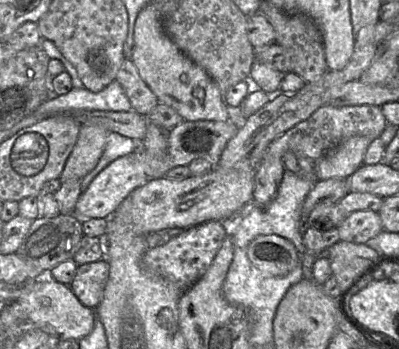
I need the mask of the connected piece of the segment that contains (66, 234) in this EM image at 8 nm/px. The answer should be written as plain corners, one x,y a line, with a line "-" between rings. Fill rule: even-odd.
60,213
54,217
40,215
33,220
31,227
24,236
17,255
27,264
49,273
59,263
73,259
84,237
82,220
74,214

